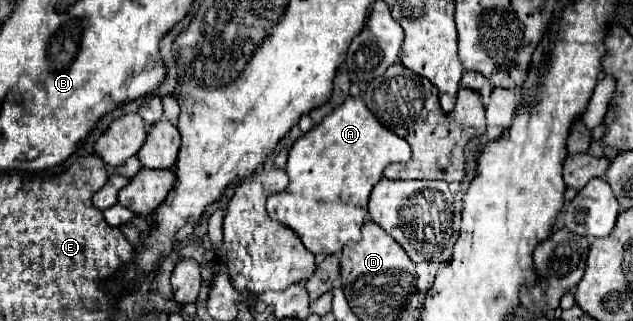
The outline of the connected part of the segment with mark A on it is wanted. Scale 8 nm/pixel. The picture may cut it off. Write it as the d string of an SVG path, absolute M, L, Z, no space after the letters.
M346 97L346 101L340 107L336 107L330 115L326 115L320 125L304 133L292 145L286 163L290 185L282 193L274 195L274 199L270 201L270 213L280 223L288 225L302 239L304 247L316 257L340 253L346 243L360 239L360 227L368 217L370 191L382 179L382 171L386 169L386 165L408 159L410 145L406 143L406 139L386 129L376 119L376 115L366 109L362 97Z

